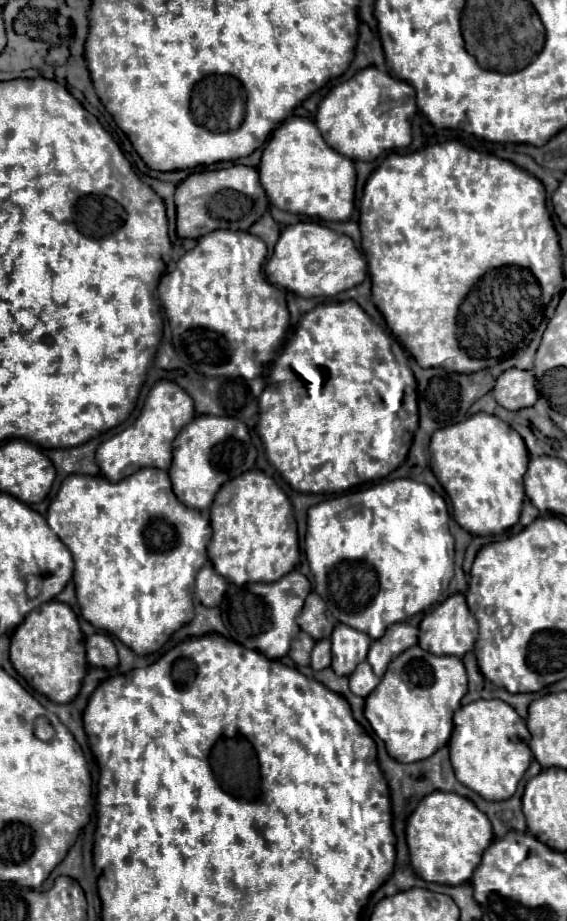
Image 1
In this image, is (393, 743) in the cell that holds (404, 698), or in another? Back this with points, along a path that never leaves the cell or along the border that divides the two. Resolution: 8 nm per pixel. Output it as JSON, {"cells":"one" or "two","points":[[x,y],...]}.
{"cells":"one","points":[[416,738]]}

